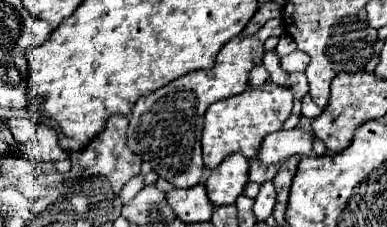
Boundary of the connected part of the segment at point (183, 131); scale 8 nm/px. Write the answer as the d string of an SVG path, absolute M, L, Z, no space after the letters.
M268 21L252 37L234 37L218 53L216 65L208 71L192 71L170 85L154 91L148 97L140 97L130 113L128 125L128 147L142 157L144 163L152 165L162 179L174 183L176 187L194 187L204 175L200 135L202 121L208 105L242 93L248 87L248 75L252 67L262 63L264 41L272 35L284 35L284 21Z

